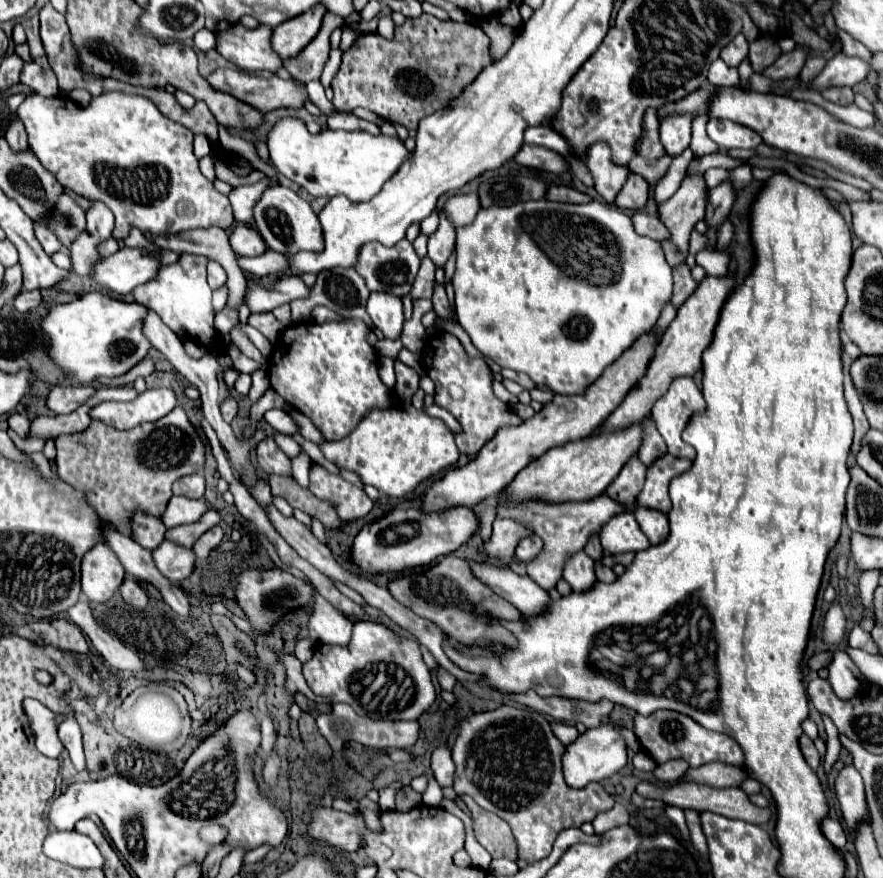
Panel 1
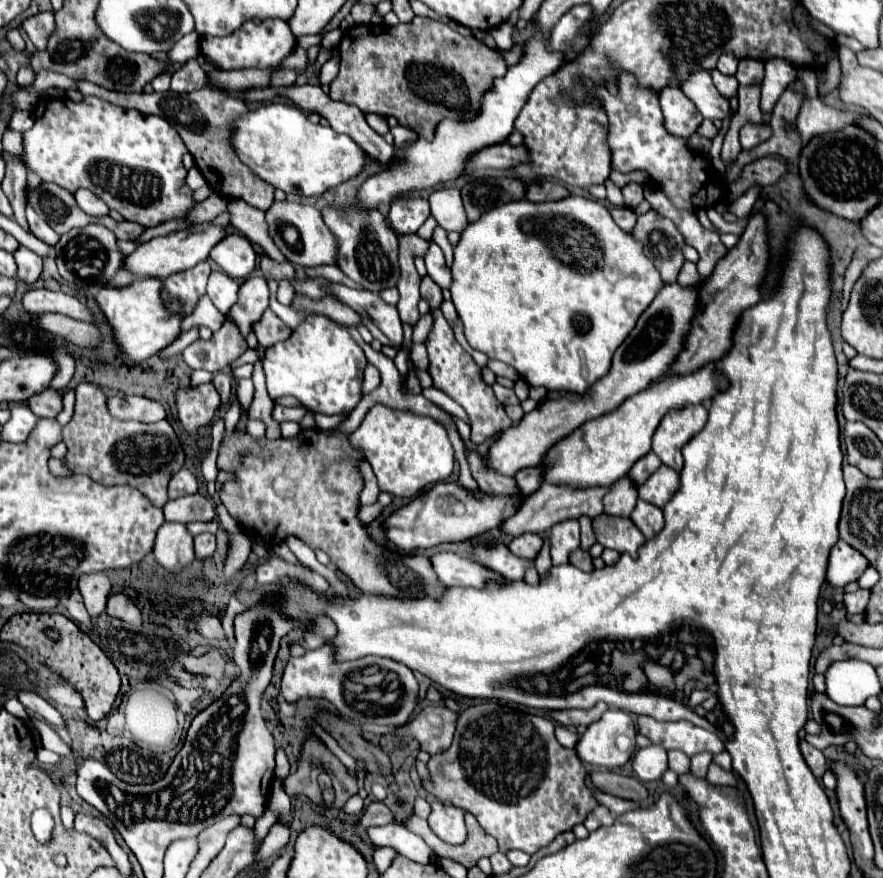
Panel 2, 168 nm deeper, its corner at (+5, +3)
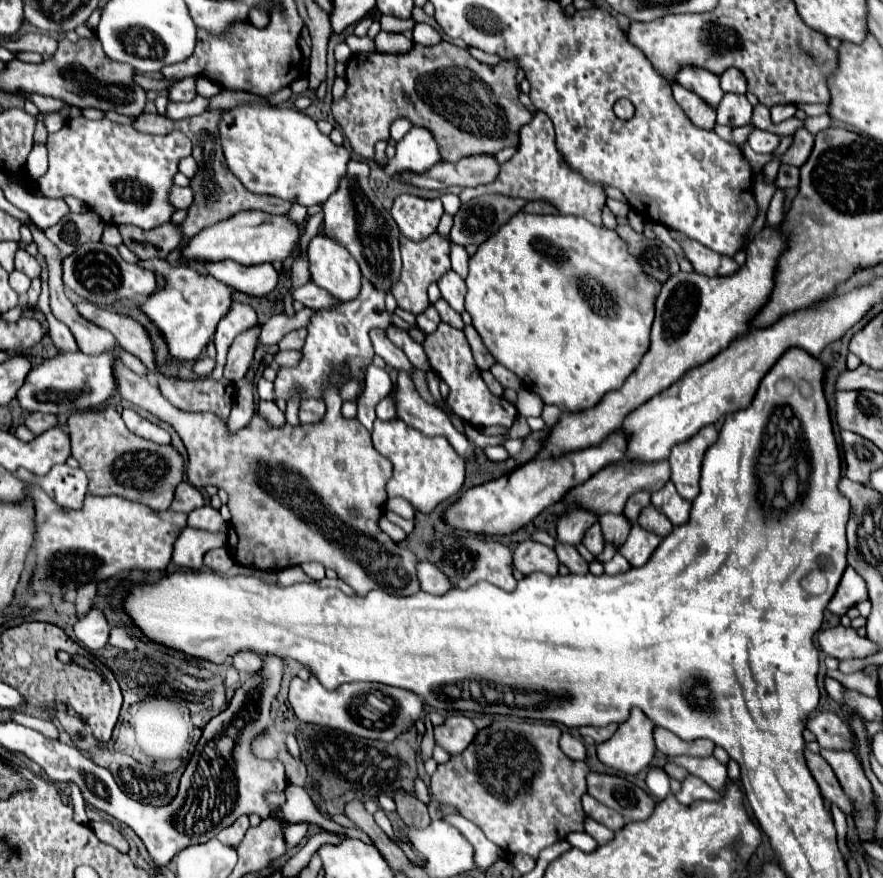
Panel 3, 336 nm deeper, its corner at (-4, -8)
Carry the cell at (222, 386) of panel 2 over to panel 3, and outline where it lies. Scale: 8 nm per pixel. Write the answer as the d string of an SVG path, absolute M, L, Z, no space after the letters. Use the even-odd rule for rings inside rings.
M257 323L253 329L241 333L235 337L233 345L227 353L227 365L225 365L225 379L229 381L241 381L253 361L253 353L259 341L261 323Z

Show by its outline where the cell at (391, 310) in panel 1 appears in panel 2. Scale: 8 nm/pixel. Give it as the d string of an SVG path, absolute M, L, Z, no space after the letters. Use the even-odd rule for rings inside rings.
M330 284L328 292L342 304L348 304L350 308L354 308L358 314L370 318L390 338L394 346L402 346L402 322L396 306L386 304L374 292L352 290L342 284Z

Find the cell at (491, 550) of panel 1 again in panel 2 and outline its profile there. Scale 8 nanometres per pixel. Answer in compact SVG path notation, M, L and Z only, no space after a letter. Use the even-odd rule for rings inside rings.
M544 482L540 486L540 490L534 492L532 498L526 498L522 502L522 506L518 508L518 512L502 524L502 530L512 534L512 536L518 536L518 534L524 534L524 532L542 534L544 530L548 530L556 522L562 522L562 520L568 520L568 518L580 518L580 516L596 518L596 516L602 514L602 498L608 490L610 490L610 486L596 486L596 488L588 488L588 490L576 490L572 486L552 486L552 484Z

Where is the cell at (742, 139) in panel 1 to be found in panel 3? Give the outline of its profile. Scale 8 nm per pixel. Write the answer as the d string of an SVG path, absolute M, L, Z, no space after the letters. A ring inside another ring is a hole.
M755 129L751 135L749 135L749 145L755 153L773 153L777 147L779 147L781 139L779 135L773 135L769 131L761 131L761 129Z

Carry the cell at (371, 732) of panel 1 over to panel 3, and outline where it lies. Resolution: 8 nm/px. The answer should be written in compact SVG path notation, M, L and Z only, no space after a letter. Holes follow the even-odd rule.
M449 715L445 723L435 727L435 741L449 755L459 755L465 751L469 741L473 741L477 727L465 715Z

